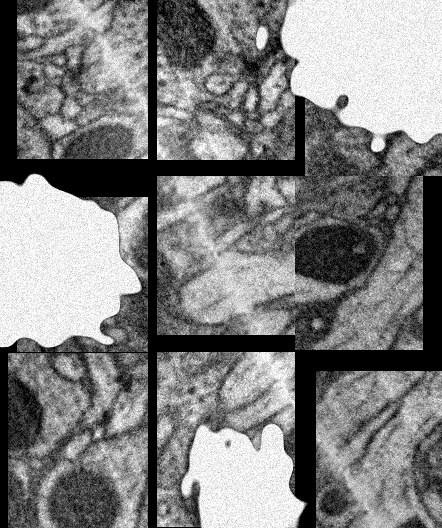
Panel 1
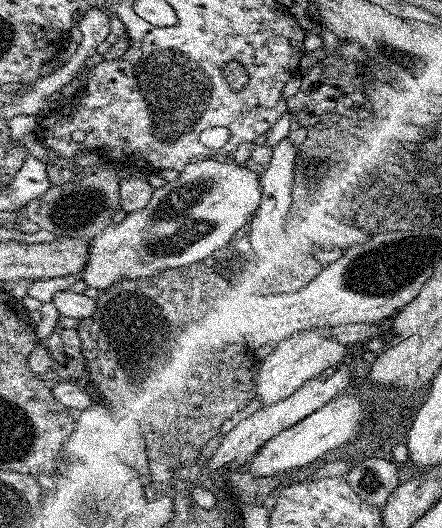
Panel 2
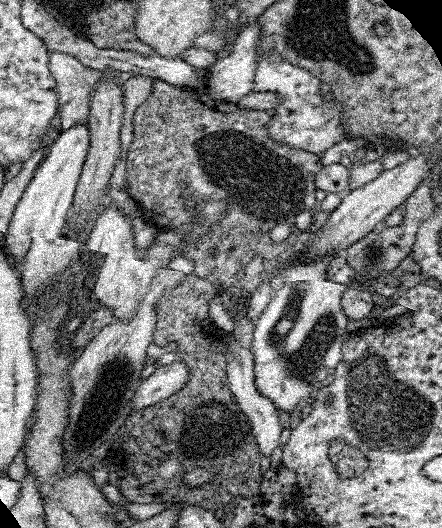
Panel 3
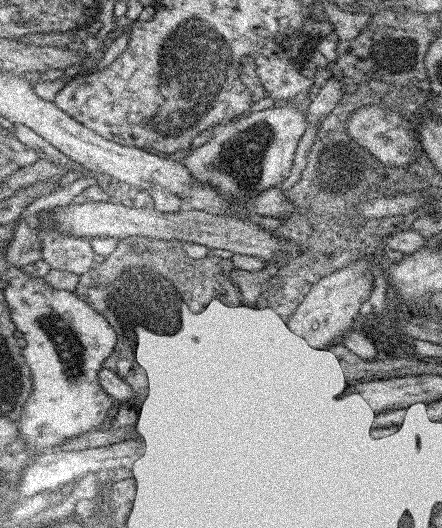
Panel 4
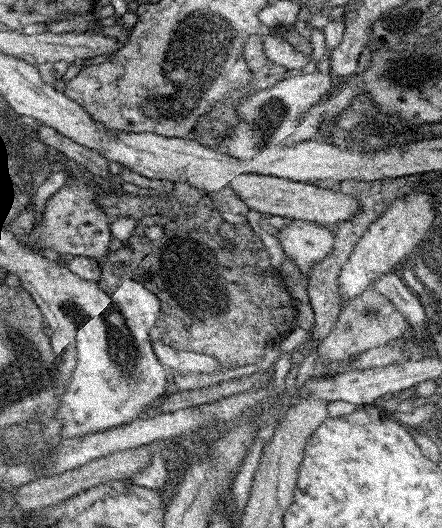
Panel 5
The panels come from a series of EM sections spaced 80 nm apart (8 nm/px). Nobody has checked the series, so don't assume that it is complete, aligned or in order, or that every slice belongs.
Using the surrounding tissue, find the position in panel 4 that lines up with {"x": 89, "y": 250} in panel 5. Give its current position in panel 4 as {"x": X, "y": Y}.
{"x": 69, "y": 263}

